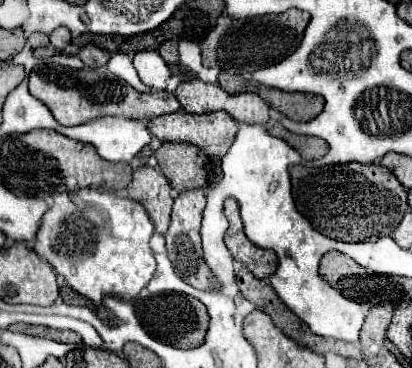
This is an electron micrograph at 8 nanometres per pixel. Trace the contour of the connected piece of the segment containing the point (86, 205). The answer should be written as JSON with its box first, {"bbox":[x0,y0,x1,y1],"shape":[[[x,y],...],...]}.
{"bbox":[33,187,155,303],"shape":[[[87,187],[73,193],[59,193],[55,197],[53,207],[41,219],[33,251],[41,259],[45,259],[55,269],[55,273],[67,281],[67,285],[73,291],[77,291],[85,299],[99,303],[103,297],[113,295],[131,301],[139,297],[139,291],[149,283],[149,279],[155,273],[155,259],[149,247],[151,235],[153,235],[153,223],[143,205],[139,205],[129,197],[121,199],[113,191],[99,191]]]}

